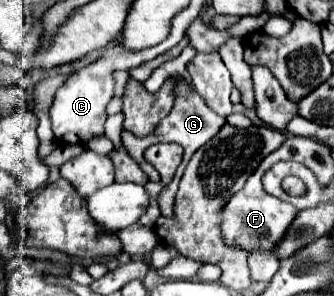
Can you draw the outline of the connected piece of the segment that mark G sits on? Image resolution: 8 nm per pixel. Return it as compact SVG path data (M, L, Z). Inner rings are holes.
M185 81L177 83L175 93L177 93L177 101L175 101L173 111L157 125L157 129L155 129L151 135L147 135L147 137L133 137L129 131L121 131L121 141L123 141L123 145L127 147L129 155L131 155L131 157L139 163L139 167L147 173L149 181L155 181L155 183L161 181L161 179L157 177L157 171L155 171L153 167L149 167L149 163L143 159L143 151L145 151L149 145L153 145L153 143L179 143L179 145L183 147L183 161L181 161L181 165L177 167L177 173L175 173L175 177L173 177L173 183L169 183L167 187L163 187L163 191L161 191L159 197L157 197L159 209L161 209L163 215L169 215L169 213L171 213L171 207L173 207L173 199L175 199L175 193L177 193L179 179L181 179L183 169L185 169L185 165L189 163L191 155L193 155L201 145L205 145L205 143L221 129L221 125L225 123L225 117L219 117L217 113L213 113L213 111L205 105L205 101L203 101L195 91L189 91L189 87L187 87Z

